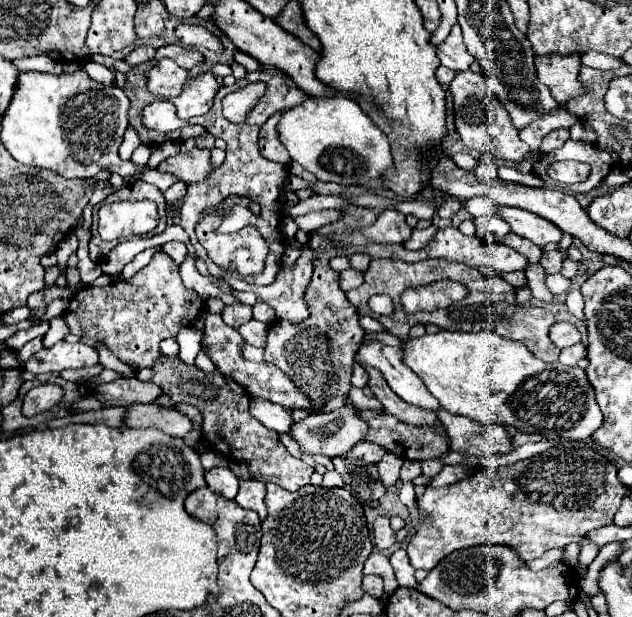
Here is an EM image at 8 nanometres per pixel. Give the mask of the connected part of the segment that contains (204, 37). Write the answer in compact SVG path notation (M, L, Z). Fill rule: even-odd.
M179 24L175 34L179 36L179 40L185 44L185 46L203 46L215 54L221 54L223 52L223 46L219 42L217 36L213 36L209 30L201 28L201 26L189 26L189 24Z

